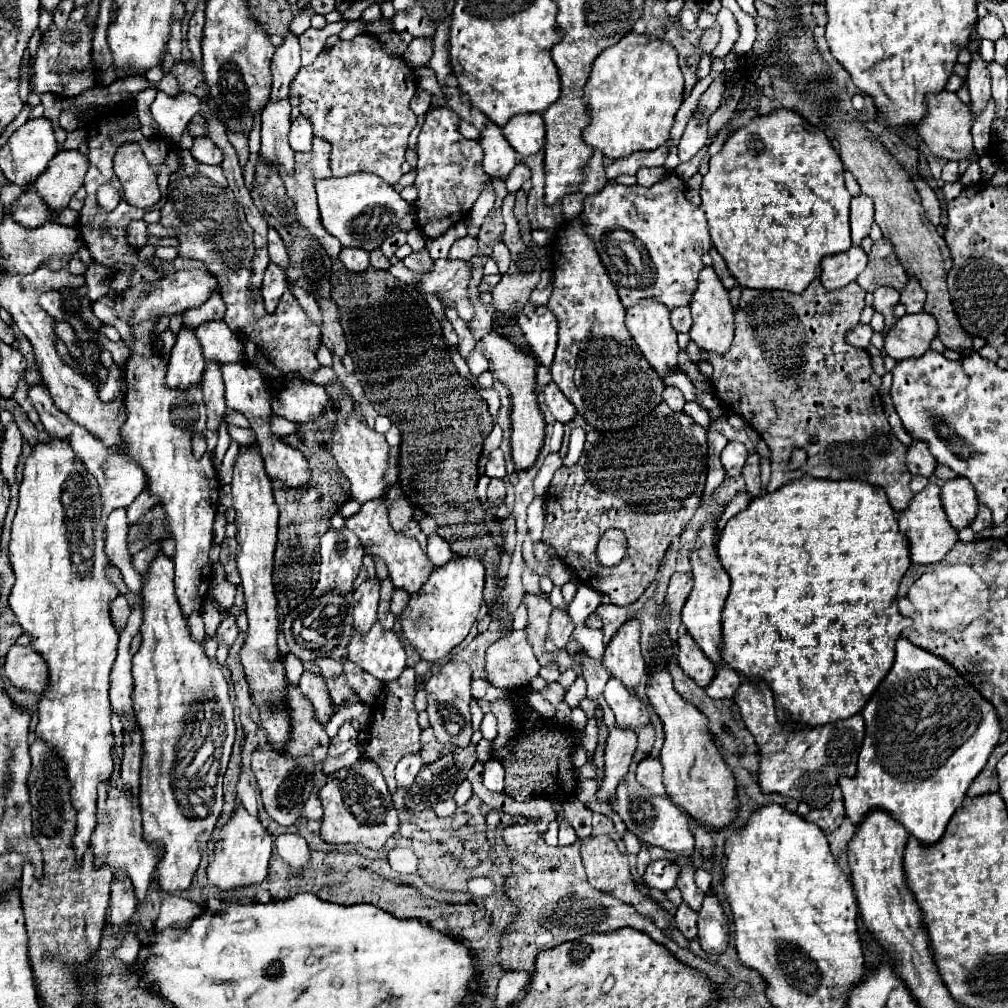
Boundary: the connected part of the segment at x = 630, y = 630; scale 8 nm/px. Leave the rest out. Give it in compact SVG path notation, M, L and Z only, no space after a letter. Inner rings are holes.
M626 621L604 651L604 667L612 677L620 679L628 689L636 689L640 677L646 673L646 661L640 651L640 623Z

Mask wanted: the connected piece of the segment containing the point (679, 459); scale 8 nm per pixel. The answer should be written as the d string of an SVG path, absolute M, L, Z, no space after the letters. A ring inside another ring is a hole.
M666 403L656 405L648 415L644 415L632 427L622 431L600 433L588 427L582 415L576 415L566 425L564 447L560 449L562 457L566 455L570 427L580 427L580 425L586 429L586 443L580 461L572 467L558 469L548 491L544 493L546 525L542 533L542 543L554 547L562 563L574 571L574 579L578 579L584 585L590 585L602 595L608 595L614 605L630 605L638 601L638 597L656 579L660 561L670 541L684 531L686 523L692 519L694 511L700 505L700 497L706 483L706 469L708 469L706 429L700 427L686 413L670 411ZM610 527L618 527L624 531L628 539L628 549L618 565L604 567L598 563L596 547L604 531Z

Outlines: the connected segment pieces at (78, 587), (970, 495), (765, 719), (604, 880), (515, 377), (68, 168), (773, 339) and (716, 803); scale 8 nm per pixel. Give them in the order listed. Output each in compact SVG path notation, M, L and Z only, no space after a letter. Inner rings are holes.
M52 435L48 443L38 443L32 447L32 453L24 463L24 479L20 483L18 511L12 523L8 555L16 575L16 583L10 593L10 607L22 629L32 635L32 647L40 651L50 669L50 687L40 695L40 723L34 733L50 743L66 763L68 781L72 783L72 805L78 811L74 849L78 859L82 859L96 827L98 783L108 781L112 775L114 735L110 725L108 677L116 659L120 633L110 619L110 603L120 593L106 575L106 569L112 563L104 551L102 501L98 483L76 457L68 439Z
M958 477L944 483L942 503L948 515L948 521L956 531L972 525L972 519L976 517L976 511L980 505L976 499L976 491L966 477Z
M744 679L734 701L740 707L746 727L756 739L760 755L758 785L766 795L780 793L784 797L796 799L798 803L806 803L812 809L822 809L832 801L832 791L838 779L856 775L856 759L864 739L864 719L860 713L824 727L796 731L796 727L778 723L774 693L762 681L754 685Z
M598 835L598 837L588 837L584 843L582 843L582 849L580 849L580 855L582 855L582 863L586 867L586 875L588 875L588 883L602 891L602 893L610 893L614 895L616 899L620 899L622 903L626 905L632 905L642 917L650 917L656 927L660 927L672 941L676 941L680 947L688 949L688 941L684 939L684 935L680 931L674 931L674 927L670 925L670 919L668 919L668 913L662 905L654 903L652 899L644 897L638 889L636 889L636 883L630 875L630 865L628 865L628 857L624 853L620 853L620 849L616 847L616 843L608 837L608 835ZM658 907L660 907L660 913L658 913Z
M488 333L482 339L482 347L492 363L492 373L510 389L512 395L512 435L510 435L510 443L512 443L512 459L516 469L528 469L534 465L542 443L544 443L544 419L538 407L538 399L536 399L536 369L538 369L538 361L536 357L524 353L518 345L514 345L512 341L508 341L506 337L498 335L498 333Z
M62 149L48 163L46 173L38 177L36 191L54 211L68 207L68 201L84 183L88 163L88 157L80 151Z
M814 279L802 295L788 291L742 289L740 307L736 311L736 335L732 349L722 357L704 351L700 355L714 367L712 387L716 389L722 407L728 411L732 407L734 413L742 415L746 423L752 425L770 447L772 477L766 485L770 493L790 479L802 477L804 473L822 479L858 479L876 487L884 487L892 509L900 513L908 507L914 495L910 491L912 473L904 463L906 447L892 433L882 411L882 399L868 381L872 373L870 355L864 349L850 347L844 339L846 331L860 321L864 295L866 293L858 287L858 283L828 291L820 285L820 279ZM794 449L804 449L808 455L808 461L800 469L790 469L788 465Z
M662 661L650 667L650 683L646 693L650 705L662 719L666 733L664 747L660 753L660 761L664 765L666 795L698 825L706 825L716 831L728 827L736 819L740 805L736 795L736 781L712 741L712 735L708 731L708 719L700 715L700 711L692 703L686 703L674 691L672 677Z

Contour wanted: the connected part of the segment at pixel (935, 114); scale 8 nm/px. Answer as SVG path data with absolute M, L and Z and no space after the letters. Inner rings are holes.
M944 91L938 95L928 95L928 117L924 119L924 123L920 123L918 133L932 149L932 153L936 153L938 157L946 161L966 161L970 159L970 153L974 149L972 135L970 135L972 121L974 119L972 113L968 111L968 105L962 103L956 93Z

